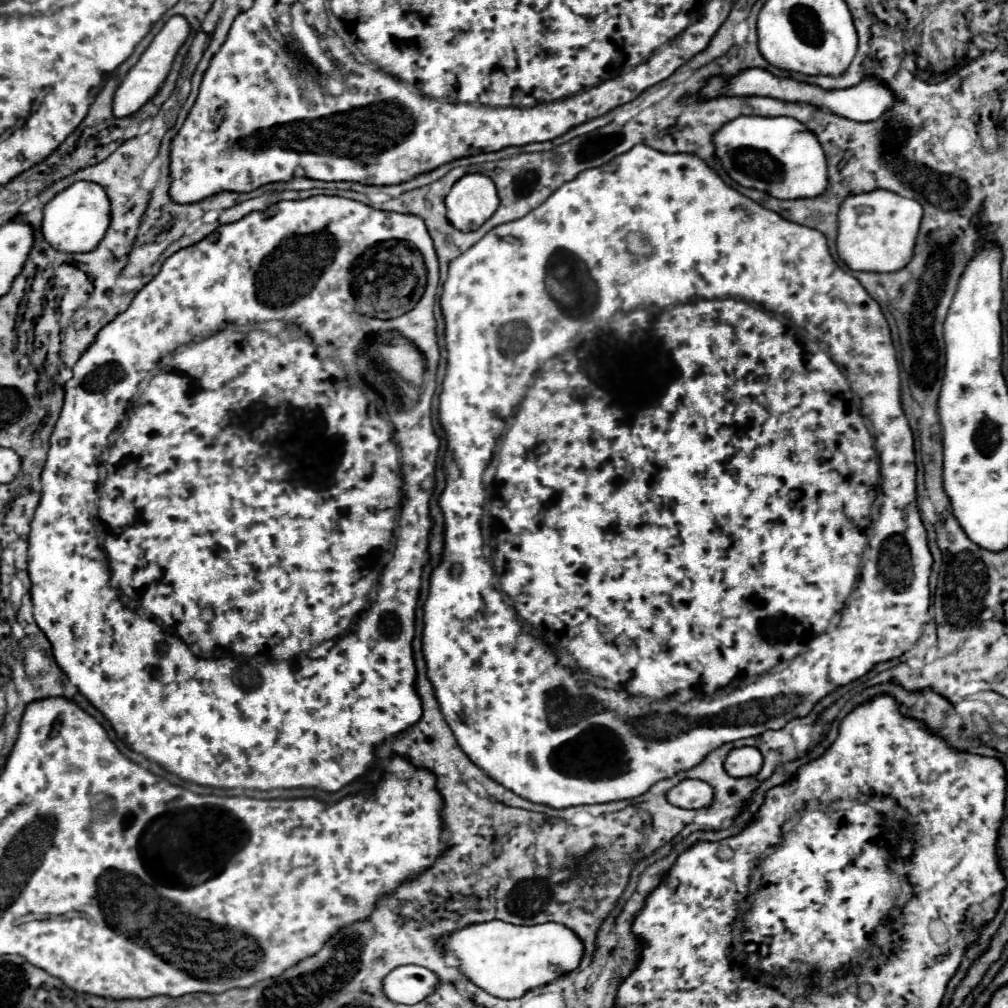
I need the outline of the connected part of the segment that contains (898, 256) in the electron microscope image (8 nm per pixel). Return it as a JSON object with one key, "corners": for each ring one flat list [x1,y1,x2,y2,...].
{"corners":[[890,190,850,194,844,198,838,210,838,256,852,270,896,272,904,268,912,258,920,220,922,206,916,200,908,200]]}

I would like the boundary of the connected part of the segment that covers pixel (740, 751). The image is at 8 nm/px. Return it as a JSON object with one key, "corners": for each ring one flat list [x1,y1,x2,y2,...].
{"corners":[[734,748,724,760,724,770,734,776,754,776,762,766,762,754,756,748]]}

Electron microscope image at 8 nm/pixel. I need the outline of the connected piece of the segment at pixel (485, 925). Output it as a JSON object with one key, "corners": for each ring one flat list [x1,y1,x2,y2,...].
{"corners":[[502,920,468,924,444,934,438,944,446,956,454,956,458,960,458,970,468,980,498,998,520,998,528,990,564,976,578,968,584,954,580,938,556,922,536,926,516,926]]}

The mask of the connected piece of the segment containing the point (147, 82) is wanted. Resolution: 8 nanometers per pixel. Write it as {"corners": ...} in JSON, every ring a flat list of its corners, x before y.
{"corners":[[172,16,162,26,162,30,154,36,150,46,140,56,140,60,128,70,128,74,124,76,120,86,116,88,114,98,112,98,114,116,124,118,124,116,134,114,136,110,140,110,140,106,144,106,148,102,148,98,152,98,152,94,156,94,156,90,162,86,162,82,166,80,166,76,168,76,168,72,172,68,172,62,174,62,174,56,176,56,178,48,184,44,188,34,190,34,190,26,188,26,188,20,184,16]]}

